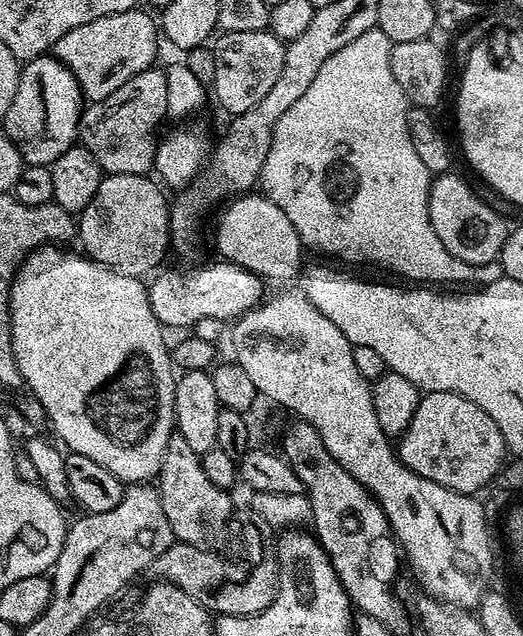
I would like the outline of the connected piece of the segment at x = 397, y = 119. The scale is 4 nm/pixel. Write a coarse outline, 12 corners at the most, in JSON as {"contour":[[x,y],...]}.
{"contour":[[391,39],[281,116],[262,194],[304,248],[486,285],[433,233]]}

